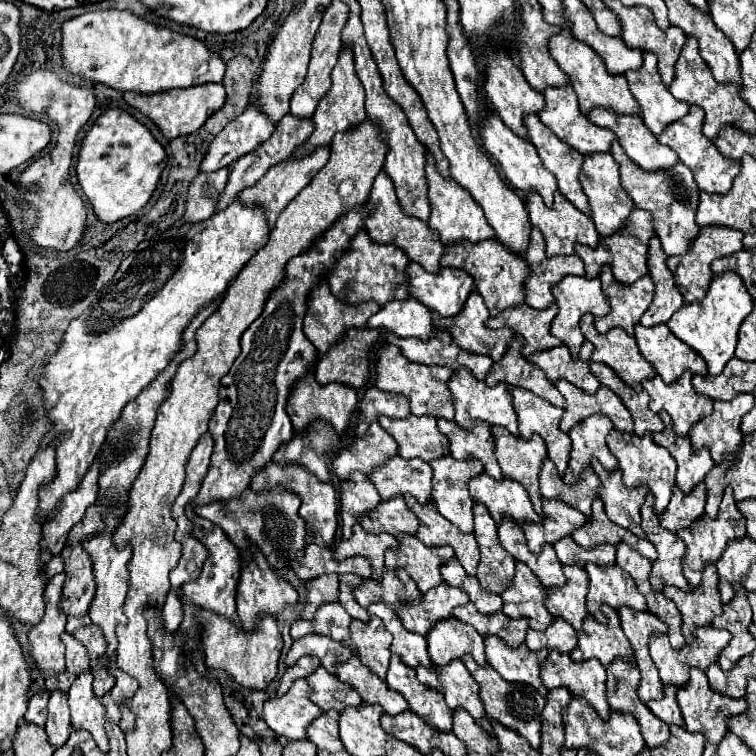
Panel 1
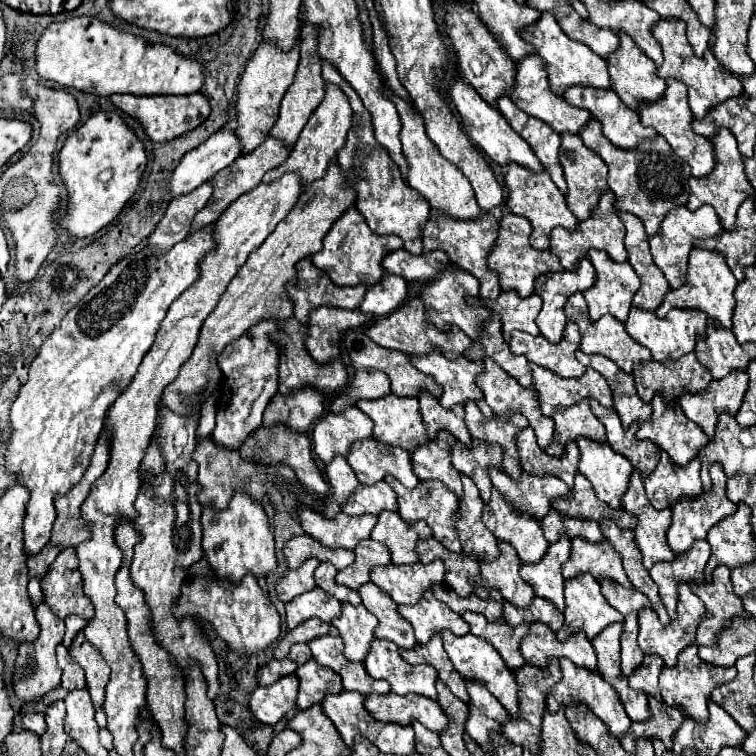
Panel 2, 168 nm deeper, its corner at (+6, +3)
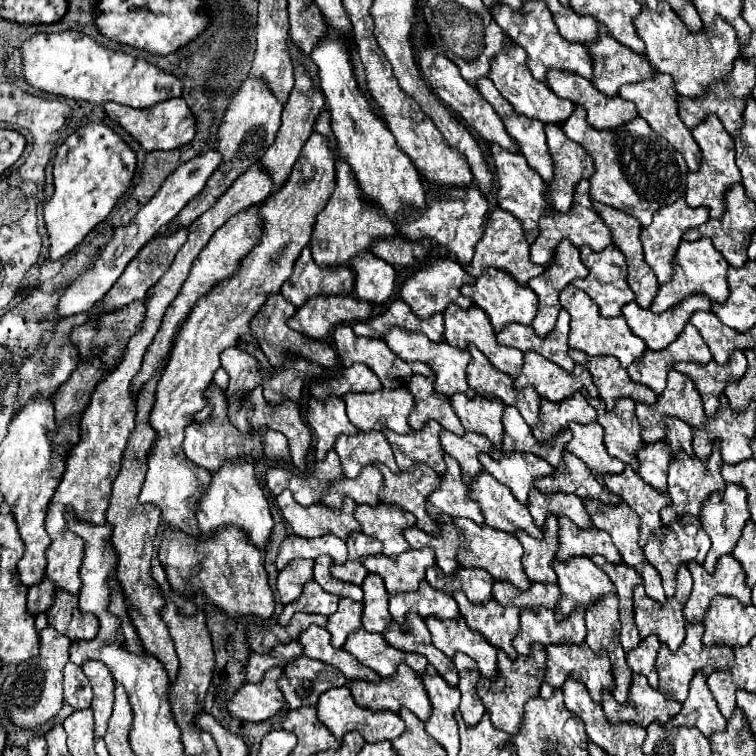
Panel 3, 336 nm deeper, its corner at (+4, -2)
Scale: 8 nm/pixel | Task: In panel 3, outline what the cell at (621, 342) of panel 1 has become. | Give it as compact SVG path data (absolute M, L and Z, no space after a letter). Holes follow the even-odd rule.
M569 285L561 293L559 299L561 299L563 309L567 309L571 315L571 333L569 333L569 347L571 349L585 351L587 355L613 355L621 361L623 367L629 367L633 361L637 361L645 355L645 351L647 351L645 341L631 333L625 319L623 317L615 317L615 319L599 317L599 309L589 299L589 295L579 291L575 285Z

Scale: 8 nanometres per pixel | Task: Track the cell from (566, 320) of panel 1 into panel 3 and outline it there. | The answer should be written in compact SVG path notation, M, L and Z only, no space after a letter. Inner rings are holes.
M565 239L557 247L555 263L551 263L545 273L529 281L529 287L539 297L539 311L531 325L539 337L549 335L555 329L557 315L561 311L559 293L575 279L585 279L587 273L587 267L581 263L579 249Z

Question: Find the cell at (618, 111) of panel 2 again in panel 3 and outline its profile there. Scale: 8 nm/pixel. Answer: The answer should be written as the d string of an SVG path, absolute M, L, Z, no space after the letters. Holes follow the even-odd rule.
M549 71L547 73L549 87L555 95L581 105L587 111L587 121L591 127L599 131L611 131L619 125L633 121L639 113L635 111L635 103L625 101L621 97L607 97L595 89L595 85L579 75Z

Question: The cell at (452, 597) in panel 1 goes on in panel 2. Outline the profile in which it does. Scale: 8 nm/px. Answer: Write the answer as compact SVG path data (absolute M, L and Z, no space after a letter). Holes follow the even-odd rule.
M441 560L429 564L387 564L371 570L371 580L381 586L397 604L415 604L433 584L445 582L445 566Z

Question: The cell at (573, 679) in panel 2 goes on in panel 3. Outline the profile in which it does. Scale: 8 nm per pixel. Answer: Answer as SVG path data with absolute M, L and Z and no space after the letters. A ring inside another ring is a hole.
M583 643L583 645L551 645L545 649L547 649L547 673L545 673L541 693L539 693L543 699L549 699L553 695L553 691L561 689L561 685L567 679L581 679L581 683L589 689L589 695L595 703L603 701L603 691L609 691L609 693L615 691L611 663L609 663L609 657L605 655L605 651L601 655L595 655L587 647L587 643Z

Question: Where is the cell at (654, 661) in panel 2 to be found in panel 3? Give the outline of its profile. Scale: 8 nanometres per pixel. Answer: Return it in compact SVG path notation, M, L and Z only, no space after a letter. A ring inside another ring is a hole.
M647 637L639 643L639 647L627 653L627 665L631 667L631 671L645 675L651 687L659 687L659 679L655 675L655 659L657 659L659 647L661 643L657 637Z

